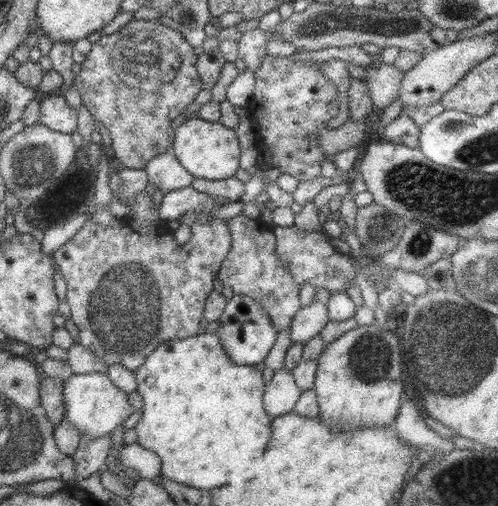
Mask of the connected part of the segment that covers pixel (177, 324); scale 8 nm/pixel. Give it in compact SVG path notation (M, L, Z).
M145 190L136 193L128 200L129 213L117 217L114 225L103 226L89 218L67 243L52 253L66 281L66 301L72 320L79 328L79 344L108 365L122 363L134 372L157 346L169 339L187 339L200 332L207 296L213 290L213 280L218 277L232 241L222 219L209 219L208 225L204 225L203 219L195 220L192 222L195 255L190 255L176 242L174 231L163 221L160 210L154 208L151 196Z

